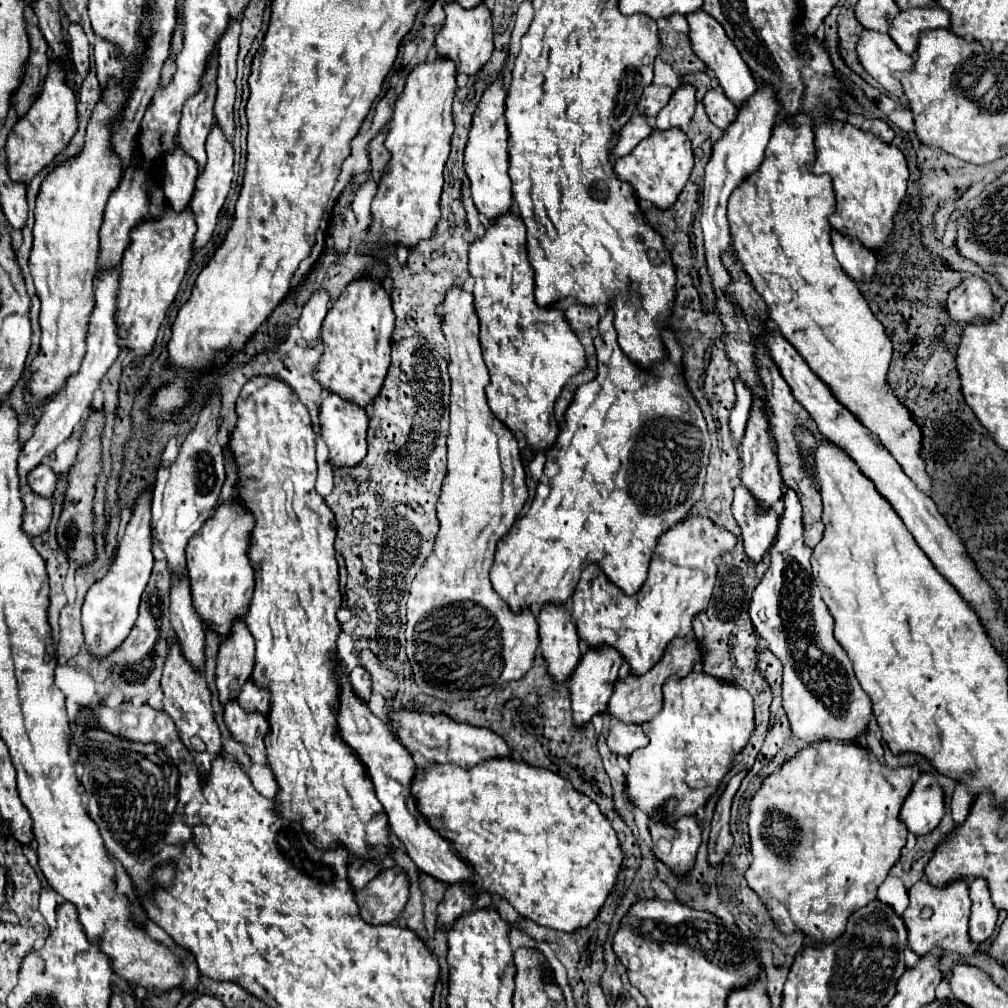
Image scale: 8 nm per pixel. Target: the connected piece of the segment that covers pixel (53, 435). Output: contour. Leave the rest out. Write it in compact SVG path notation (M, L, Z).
M110 268L110 272L102 272L102 276L98 278L98 284L96 284L96 308L94 308L94 312L90 316L90 330L88 330L88 338L86 338L88 348L86 348L82 366L80 366L78 372L74 372L66 380L66 386L42 406L42 416L40 416L36 428L34 428L34 436L24 442L22 454L18 458L18 474L20 474L20 484L22 486L26 484L26 474L32 468L36 468L44 456L50 456L54 452L54 448L60 442L64 442L78 428L78 424L84 420L86 412L90 410L94 390L100 386L102 376L108 372L108 368L114 364L114 360L120 354L118 324L116 324L118 276L120 276L120 268Z

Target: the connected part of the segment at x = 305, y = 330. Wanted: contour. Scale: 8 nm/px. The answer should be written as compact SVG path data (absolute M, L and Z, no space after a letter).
M318 288L312 292L310 300L304 304L302 314L298 318L298 326L306 340L316 340L320 336L320 326L328 312L328 302L330 302L328 292L324 288Z

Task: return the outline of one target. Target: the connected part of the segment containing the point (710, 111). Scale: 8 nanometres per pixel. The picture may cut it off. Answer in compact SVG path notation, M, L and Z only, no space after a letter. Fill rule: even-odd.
M720 86L710 88L704 96L704 106L706 106L706 114L708 118L720 128L726 130L728 124L732 124L734 116L738 114L738 108L734 108L734 104L724 96L724 90Z

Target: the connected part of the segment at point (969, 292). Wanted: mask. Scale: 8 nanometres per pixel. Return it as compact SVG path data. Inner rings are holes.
M970 274L948 292L948 312L952 322L968 324L972 318L990 318L994 314L994 296L984 278Z

